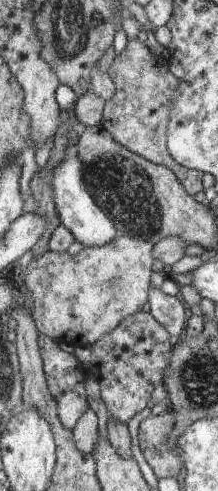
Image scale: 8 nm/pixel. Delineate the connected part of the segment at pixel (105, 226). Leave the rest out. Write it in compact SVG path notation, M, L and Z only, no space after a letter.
M74 148L68 149L65 158L55 169L52 179L53 201L62 225L67 228L75 240L85 247L104 246L119 237L119 228L110 215L91 197L84 182L83 162Z

